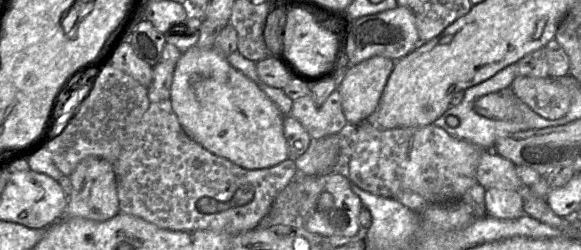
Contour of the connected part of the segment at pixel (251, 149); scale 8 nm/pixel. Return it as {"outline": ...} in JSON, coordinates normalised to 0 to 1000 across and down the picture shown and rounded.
{"outline":[[[339,180],[329,188],[313,212],[310,236],[301,256],[298,324],[294,340],[293,404],[296,432],[305,460],[310,500],[320,536],[337,572],[356,596],[365,616],[387,632],[411,668],[422,676],[454,676],[478,660],[480,652],[497,636],[494,568],[489,540],[489,476],[491,464],[477,428],[477,420],[427,308],[413,284],[399,268],[391,232],[380,220],[370,192],[348,196]]]}

